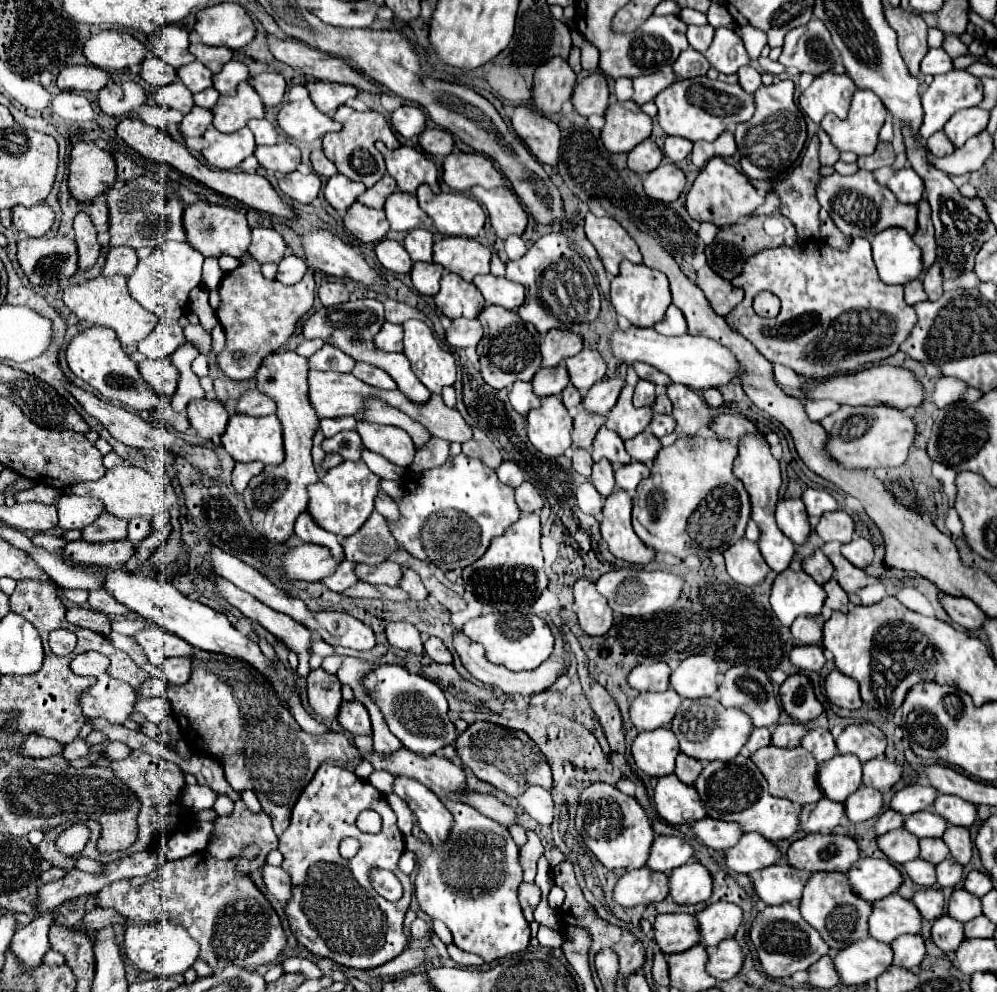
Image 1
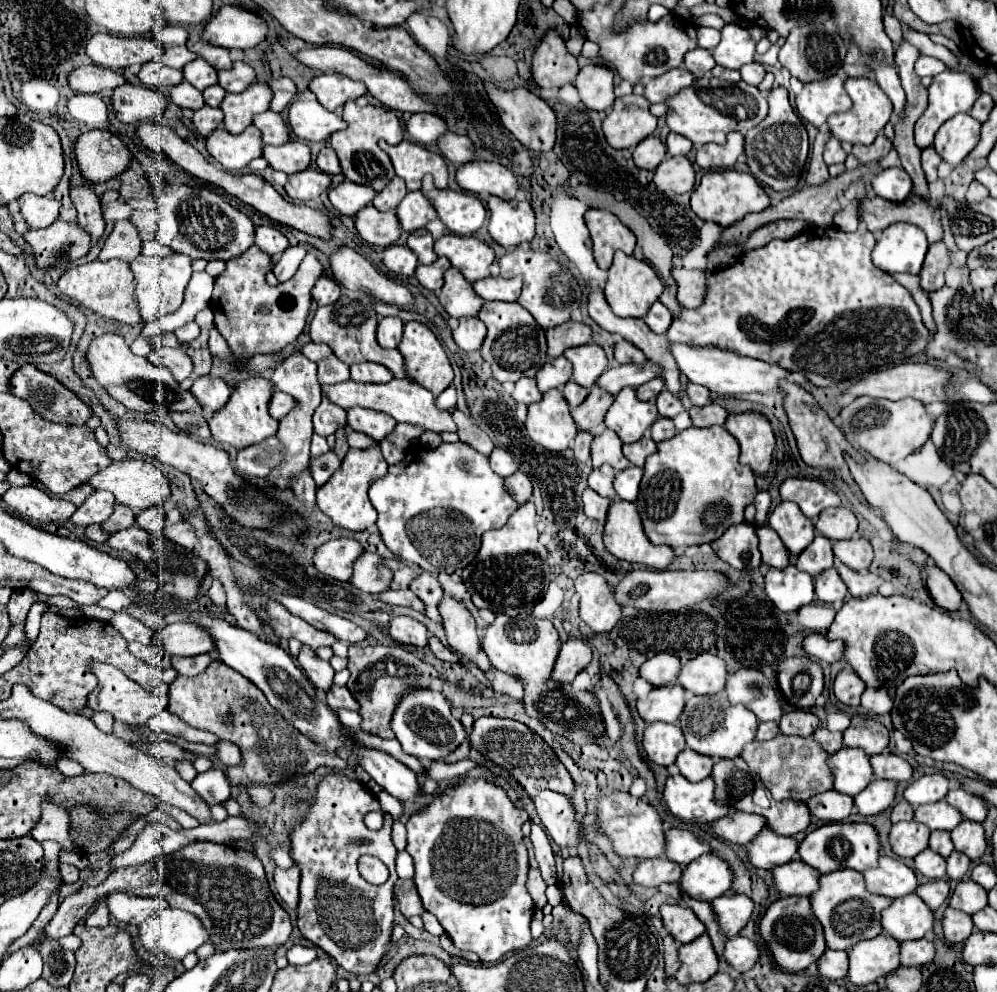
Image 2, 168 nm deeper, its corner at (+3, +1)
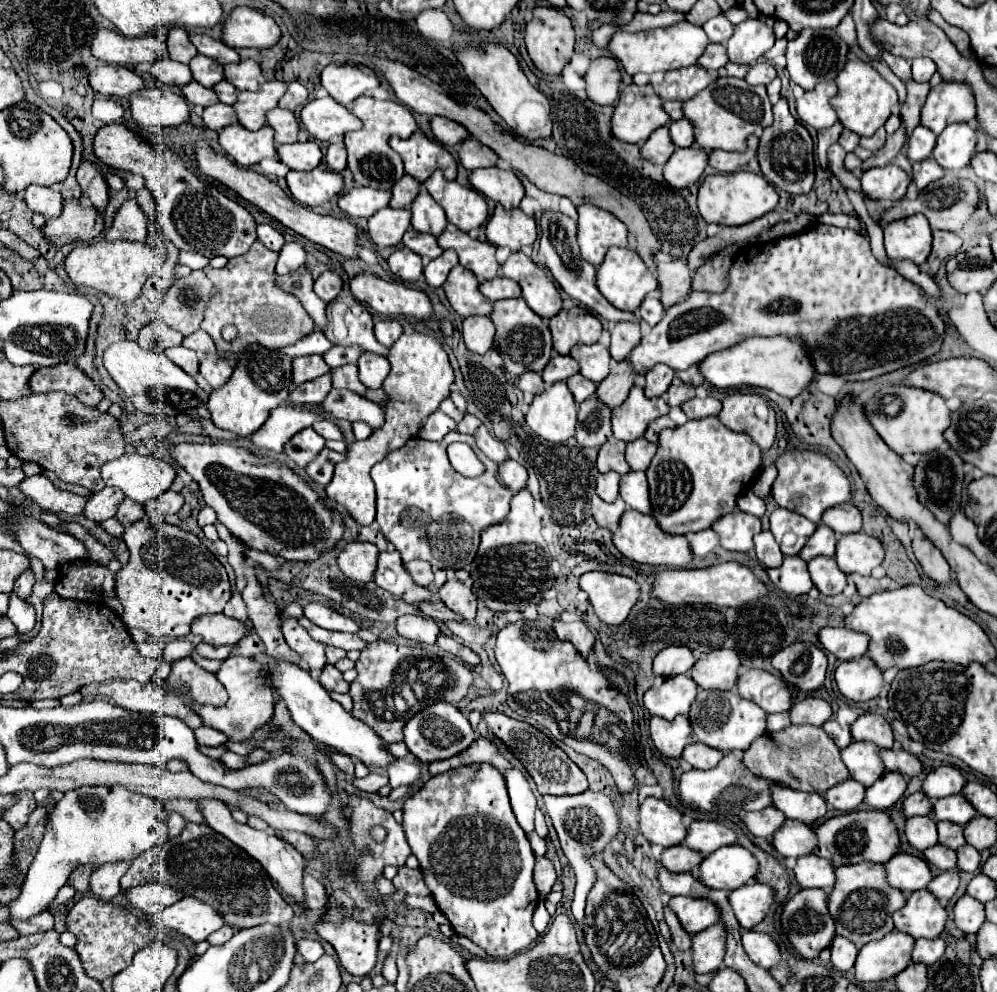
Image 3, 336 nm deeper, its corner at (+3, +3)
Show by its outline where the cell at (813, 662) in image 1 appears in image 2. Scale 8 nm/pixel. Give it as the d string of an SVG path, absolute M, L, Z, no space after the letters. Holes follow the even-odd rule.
M816 633L808 635L804 639L802 647L804 647L804 653L810 659L826 661L826 663L840 661L842 653L844 653L844 643L842 641L828 641L824 635L816 635Z

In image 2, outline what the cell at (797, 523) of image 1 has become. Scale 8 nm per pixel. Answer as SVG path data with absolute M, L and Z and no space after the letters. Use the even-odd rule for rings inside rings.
M778 503L768 517L768 525L780 535L792 555L800 555L814 539L814 523L796 507L796 503Z

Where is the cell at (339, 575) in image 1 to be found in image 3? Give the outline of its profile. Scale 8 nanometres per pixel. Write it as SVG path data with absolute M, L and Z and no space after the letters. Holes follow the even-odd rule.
M398 551L380 553L374 583L414 605L420 601L438 601L438 595L430 593L426 587L416 585L416 581L412 581L412 575L404 569Z

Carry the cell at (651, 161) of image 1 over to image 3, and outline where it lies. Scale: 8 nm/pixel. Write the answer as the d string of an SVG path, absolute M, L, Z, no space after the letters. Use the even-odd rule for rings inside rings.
M668 125L658 127L658 129L648 137L648 141L640 147L642 157L644 157L646 161L656 163L656 165L664 165L664 163L670 159L670 155L674 153L674 149L676 149L676 147L672 145L672 139L670 139L670 133L668 133Z

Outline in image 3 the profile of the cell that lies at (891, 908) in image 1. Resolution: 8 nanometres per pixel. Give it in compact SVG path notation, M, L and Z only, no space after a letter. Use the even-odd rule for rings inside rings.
M928 889L914 891L908 903L894 913L896 929L912 935L914 939L940 937L946 919L948 919L946 909L936 901L936 897Z

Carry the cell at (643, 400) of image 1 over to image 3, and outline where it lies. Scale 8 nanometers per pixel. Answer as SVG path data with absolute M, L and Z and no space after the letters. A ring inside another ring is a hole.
M656 365L652 373L646 373L646 397L660 397L668 391L670 383L674 379L674 371L668 369L668 365Z

